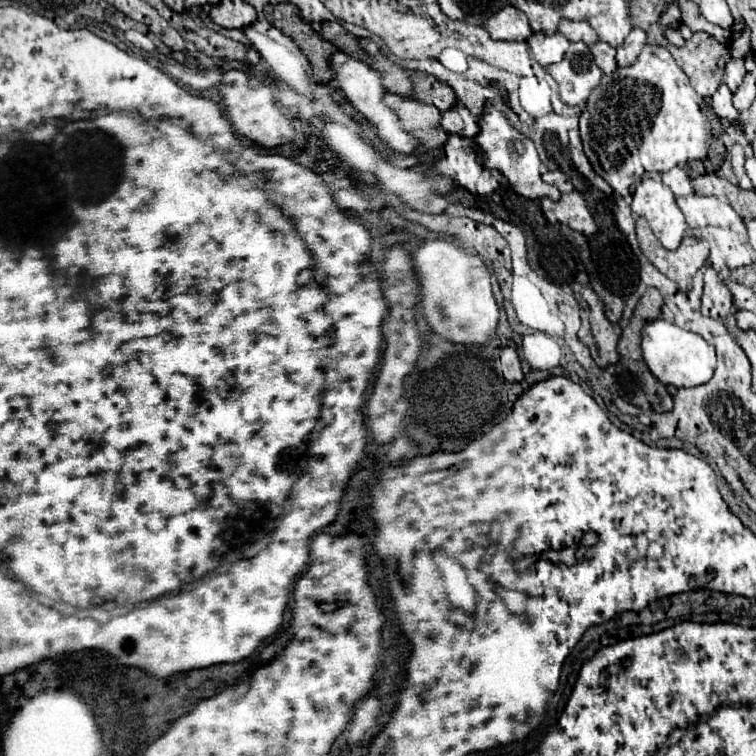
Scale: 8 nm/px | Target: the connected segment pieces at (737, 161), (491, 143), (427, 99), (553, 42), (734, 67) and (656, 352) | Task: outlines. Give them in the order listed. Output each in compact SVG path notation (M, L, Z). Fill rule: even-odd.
M734 145L734 149L732 149L732 167L738 177L738 185L740 185L740 179L748 179L746 171L744 171L744 151L740 145Z
M490 101L484 105L484 113L478 119L478 127L480 127L480 131L474 137L474 141L484 151L486 167L498 169L515 193L528 197L528 199L540 199L540 197L558 199L560 197L560 191L554 185L546 185L540 177L540 159L538 159L534 143L526 135L518 133L508 123L508 119L490 105Z
M414 71L412 83L414 83L414 87L412 87L414 99L418 99L422 103L432 103L440 111L448 111L450 107L454 107L454 103L456 103L454 91L446 83L438 81L436 77L422 73L422 71Z
M534 31L528 39L528 45L532 49L534 59L542 67L548 67L550 63L558 63L558 59L562 59L562 55L566 53L566 47L570 47L570 41L560 33L546 35L544 31Z
M730 61L730 63L728 63L724 83L728 85L728 89L730 89L732 93L740 87L740 83L742 83L742 79L744 79L744 73L746 73L746 71L744 71L742 61Z
M654 319L648 325L642 327L642 351L644 351L644 361L652 375L672 387L696 387L714 375L716 369L716 353L714 347L706 343L706 339L698 333L684 331L678 325L666 321L666 319Z

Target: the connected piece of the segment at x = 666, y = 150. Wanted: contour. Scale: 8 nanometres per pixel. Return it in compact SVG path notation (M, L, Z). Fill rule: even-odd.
M644 47L638 61L630 67L618 67L614 73L604 75L600 85L588 97L590 113L590 143L606 171L604 179L618 195L628 195L628 189L640 181L644 173L664 173L678 163L692 159L706 159L708 153L708 129L706 117L700 111L702 98L690 85L686 73L678 67L674 57L664 47Z

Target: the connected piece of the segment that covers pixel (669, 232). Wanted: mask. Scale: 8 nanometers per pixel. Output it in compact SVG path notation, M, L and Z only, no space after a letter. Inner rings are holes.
M642 179L632 195L632 211L648 221L666 249L676 249L686 235L686 221L674 201L674 193L660 179Z

